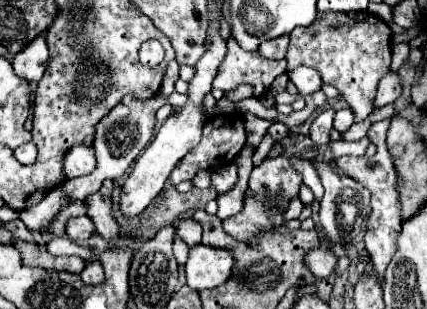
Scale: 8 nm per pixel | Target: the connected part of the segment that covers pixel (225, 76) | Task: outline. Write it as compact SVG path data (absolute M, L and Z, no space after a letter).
M233 35L227 39L227 55L219 67L219 73L213 81L213 87L221 91L231 91L243 83L251 85L255 91L255 97L261 97L273 79L281 73L285 73L285 59L273 61L263 59L257 51L243 51L239 43L233 39Z

